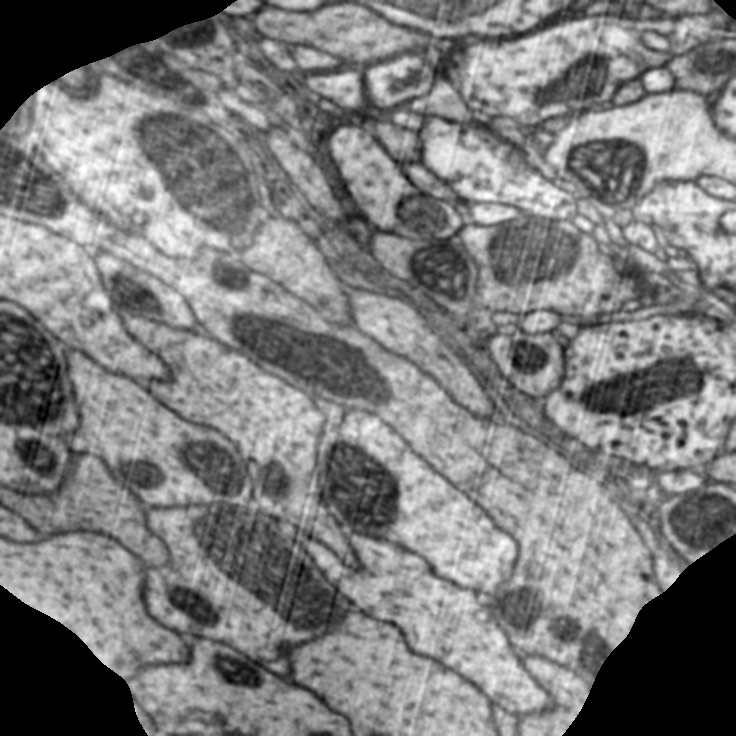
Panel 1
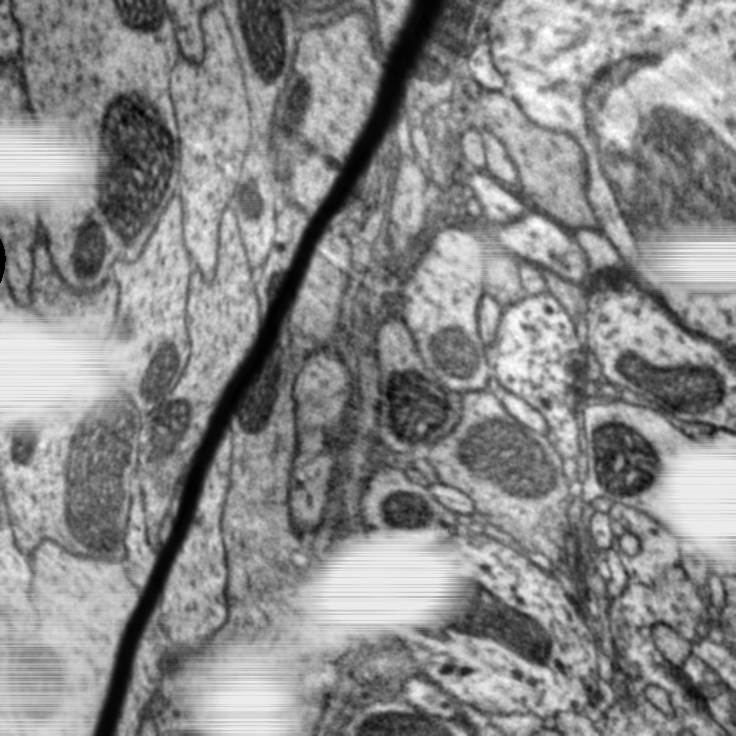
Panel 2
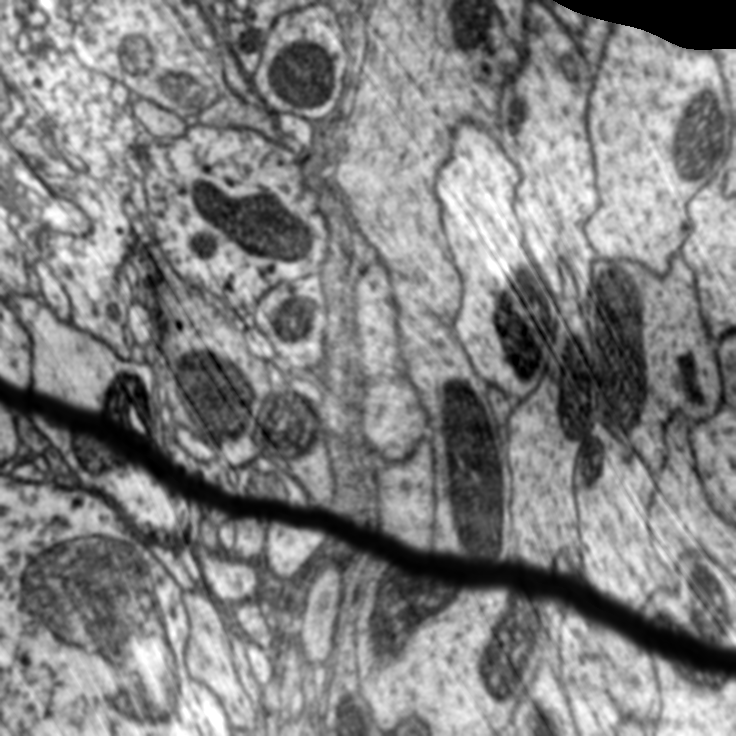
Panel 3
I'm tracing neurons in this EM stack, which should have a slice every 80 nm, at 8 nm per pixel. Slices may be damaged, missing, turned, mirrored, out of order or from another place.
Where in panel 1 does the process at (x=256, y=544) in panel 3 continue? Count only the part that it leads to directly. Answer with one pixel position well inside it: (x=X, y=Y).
(x=403, y=145)

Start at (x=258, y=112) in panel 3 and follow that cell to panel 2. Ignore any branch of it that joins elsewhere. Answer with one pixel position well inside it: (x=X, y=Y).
(x=518, y=726)

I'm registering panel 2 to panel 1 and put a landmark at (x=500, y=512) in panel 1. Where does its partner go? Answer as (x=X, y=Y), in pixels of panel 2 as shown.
(x=234, y=585)

